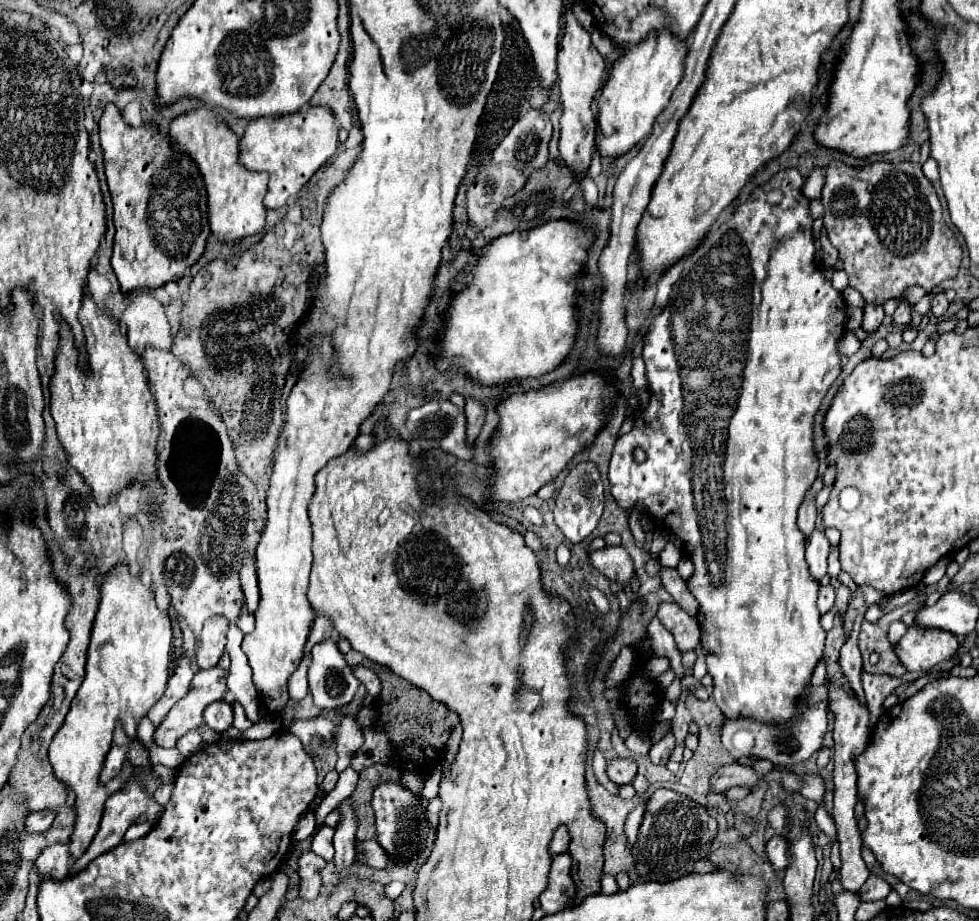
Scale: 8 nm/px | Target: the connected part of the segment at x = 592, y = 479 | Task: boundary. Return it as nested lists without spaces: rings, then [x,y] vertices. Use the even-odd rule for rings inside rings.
[[[580,463],[574,471],[570,471],[562,489],[558,491],[554,519],[565,537],[571,543],[577,544],[584,541],[596,529],[602,509],[604,509],[604,487],[602,487],[600,473],[594,463]]]

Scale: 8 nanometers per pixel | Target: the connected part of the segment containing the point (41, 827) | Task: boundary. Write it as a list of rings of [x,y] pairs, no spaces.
[[[32,811],[26,819],[26,827],[30,833],[36,833],[36,831],[46,831],[50,829],[54,821],[54,811]]]

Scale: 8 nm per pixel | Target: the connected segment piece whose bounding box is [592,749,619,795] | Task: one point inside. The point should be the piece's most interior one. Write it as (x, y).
(599, 762)

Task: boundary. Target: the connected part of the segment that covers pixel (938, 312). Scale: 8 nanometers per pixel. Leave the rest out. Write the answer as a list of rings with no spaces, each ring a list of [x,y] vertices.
[[[940,293],[940,295],[934,297],[934,301],[932,301],[932,313],[934,313],[938,319],[946,315],[948,307],[950,307],[950,303],[948,303],[948,299],[946,299],[944,293]]]

